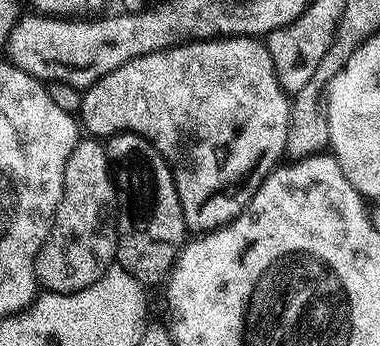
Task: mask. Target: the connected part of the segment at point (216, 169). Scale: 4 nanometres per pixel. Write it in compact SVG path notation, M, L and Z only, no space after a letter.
M230 36L182 42L162 52L143 54L119 66L119 70L111 70L111 74L84 89L79 120L93 138L134 132L151 142L173 172L186 229L204 234L233 223L245 204L251 202L255 190L282 163L290 103L275 78L268 47L251 36Z

